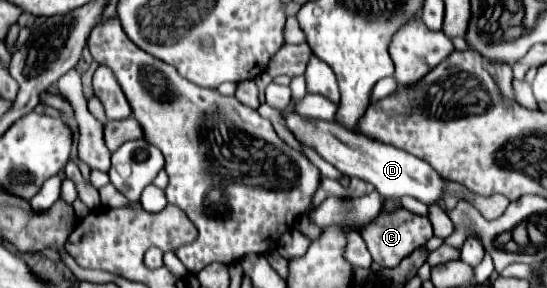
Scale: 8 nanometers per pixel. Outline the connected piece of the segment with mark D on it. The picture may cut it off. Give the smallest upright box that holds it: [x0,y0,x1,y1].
[284,110,446,206]

